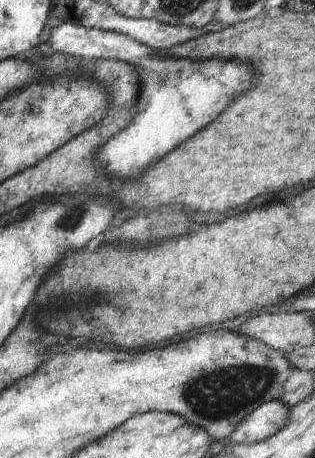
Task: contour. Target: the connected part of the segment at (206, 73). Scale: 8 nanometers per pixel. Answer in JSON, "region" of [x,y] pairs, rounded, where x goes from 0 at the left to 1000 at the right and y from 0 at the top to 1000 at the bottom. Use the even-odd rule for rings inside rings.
{"region":[[[222,48],[187,57],[143,57],[156,59],[159,83],[149,92],[178,114],[254,129],[384,131],[419,140],[444,162],[451,205],[419,271],[406,275],[406,284],[387,284],[381,293],[349,301],[305,341],[324,358],[324,376],[337,376],[337,384],[368,384],[356,389],[362,397],[375,397],[381,389],[413,389],[419,380],[444,380],[444,371],[457,371],[463,362],[533,336],[546,323],[559,323],[571,310],[597,306],[641,275],[673,266],[686,249],[698,249],[756,201],[800,188],[800,162],[781,144],[787,135],[749,135],[730,127],[667,135],[565,131],[552,122],[533,127],[530,120],[502,118],[505,109],[457,100],[375,70],[267,61]]]}

